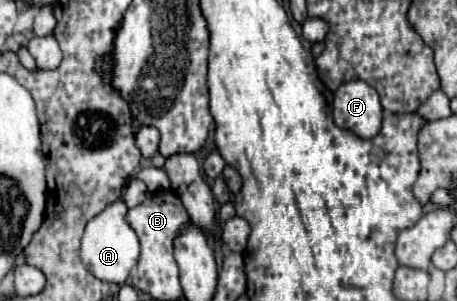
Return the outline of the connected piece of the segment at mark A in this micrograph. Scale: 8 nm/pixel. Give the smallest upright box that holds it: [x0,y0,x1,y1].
[81,199,139,285]

